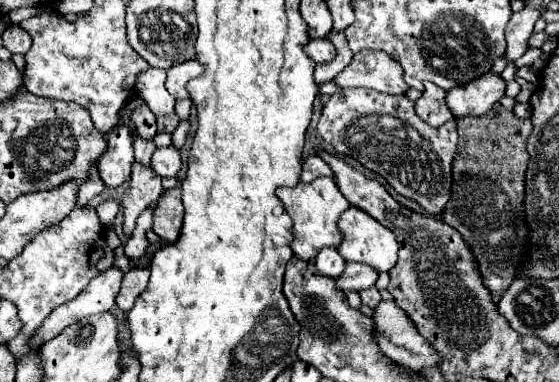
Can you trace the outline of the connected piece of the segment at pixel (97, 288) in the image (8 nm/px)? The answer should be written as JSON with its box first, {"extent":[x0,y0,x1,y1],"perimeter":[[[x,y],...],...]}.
{"extent":[28,268,124,350],"perimeter":[[[110,268],[102,274],[98,274],[96,278],[92,278],[92,282],[74,300],[54,308],[48,314],[48,318],[42,322],[42,326],[28,340],[28,346],[32,350],[36,350],[44,342],[48,342],[56,334],[60,334],[66,326],[74,324],[76,320],[90,316],[90,314],[108,312],[114,306],[114,300],[120,292],[122,278],[124,278],[124,274],[118,268]]]}

